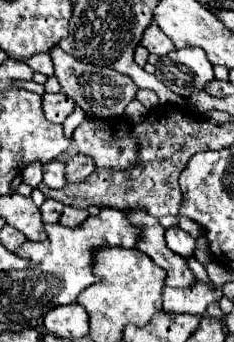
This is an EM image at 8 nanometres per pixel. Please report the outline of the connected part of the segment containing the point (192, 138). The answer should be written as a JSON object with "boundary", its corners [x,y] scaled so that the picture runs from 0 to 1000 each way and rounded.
{"boundary":[[[688,310],[628,333],[628,351],[568,374],[568,404],[594,409],[585,427],[585,480],[551,497],[483,497],[483,491],[415,491],[389,515],[363,520],[355,538],[286,538],[261,556],[218,556],[167,538],[158,550],[192,567],[192,579],[261,585],[312,608],[603,608],[662,637],[688,632],[765,632],[774,608],[774,550],[765,515],[791,497],[808,462],[850,439],[850,374],[816,351],[816,363],[722,357],[714,339],[688,333]]]}

